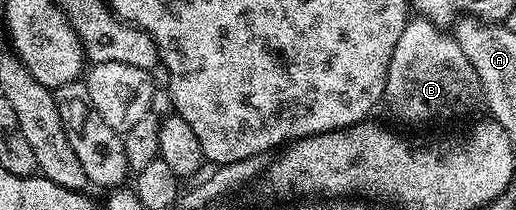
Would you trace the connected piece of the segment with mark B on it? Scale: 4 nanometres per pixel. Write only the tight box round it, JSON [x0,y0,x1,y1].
[383,16,482,125]

